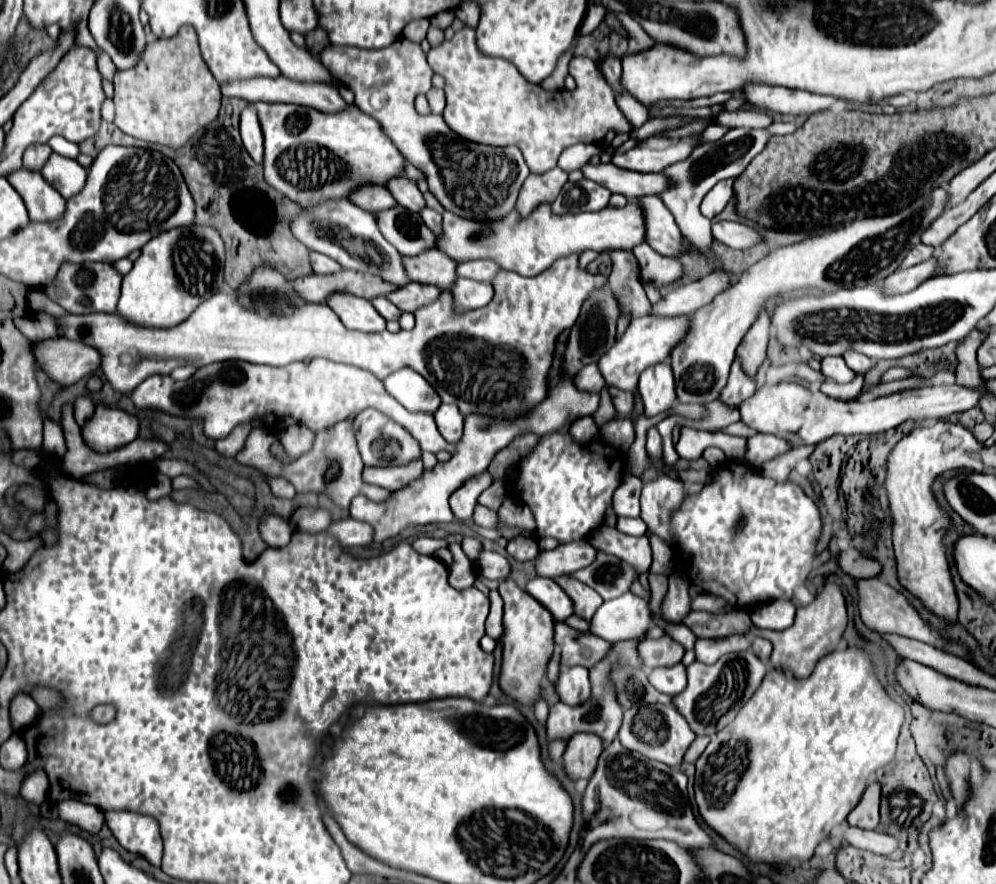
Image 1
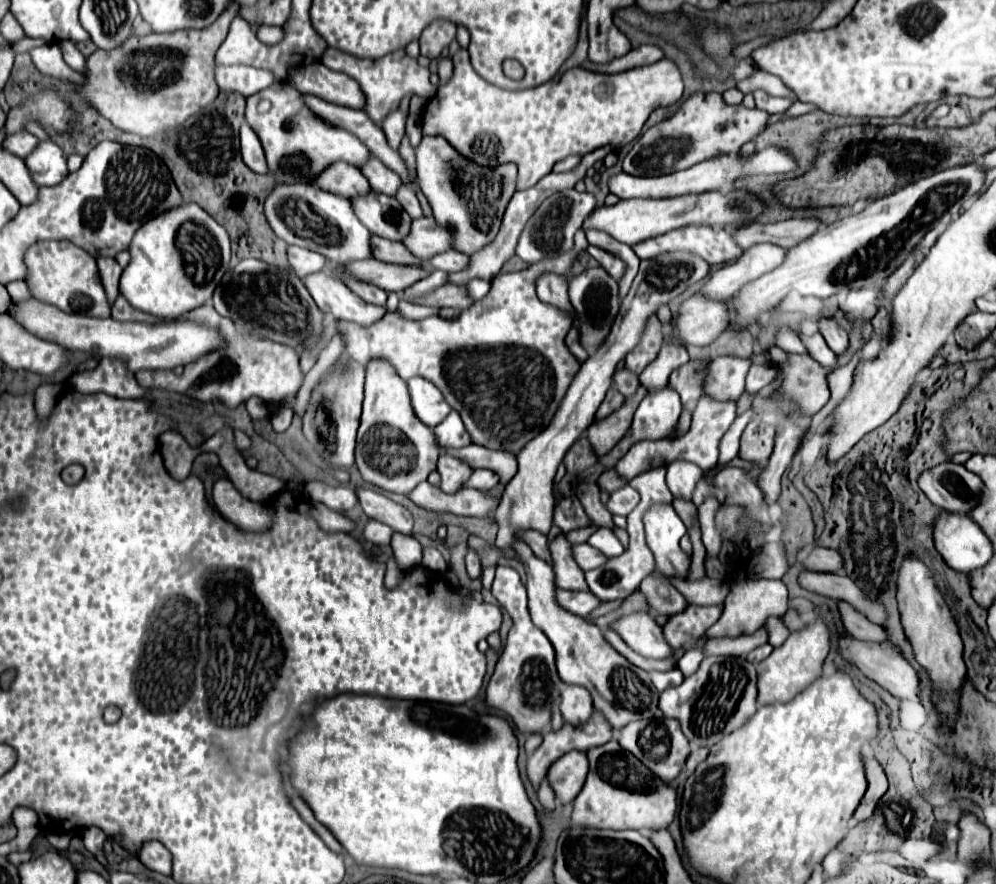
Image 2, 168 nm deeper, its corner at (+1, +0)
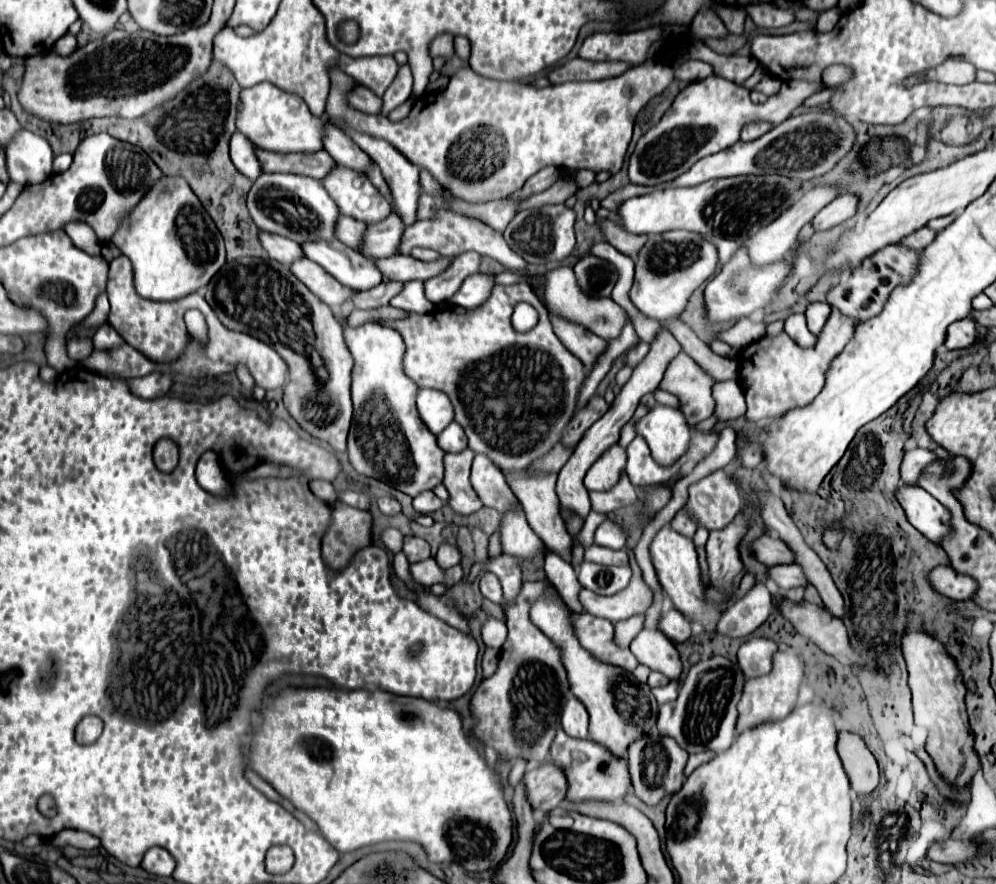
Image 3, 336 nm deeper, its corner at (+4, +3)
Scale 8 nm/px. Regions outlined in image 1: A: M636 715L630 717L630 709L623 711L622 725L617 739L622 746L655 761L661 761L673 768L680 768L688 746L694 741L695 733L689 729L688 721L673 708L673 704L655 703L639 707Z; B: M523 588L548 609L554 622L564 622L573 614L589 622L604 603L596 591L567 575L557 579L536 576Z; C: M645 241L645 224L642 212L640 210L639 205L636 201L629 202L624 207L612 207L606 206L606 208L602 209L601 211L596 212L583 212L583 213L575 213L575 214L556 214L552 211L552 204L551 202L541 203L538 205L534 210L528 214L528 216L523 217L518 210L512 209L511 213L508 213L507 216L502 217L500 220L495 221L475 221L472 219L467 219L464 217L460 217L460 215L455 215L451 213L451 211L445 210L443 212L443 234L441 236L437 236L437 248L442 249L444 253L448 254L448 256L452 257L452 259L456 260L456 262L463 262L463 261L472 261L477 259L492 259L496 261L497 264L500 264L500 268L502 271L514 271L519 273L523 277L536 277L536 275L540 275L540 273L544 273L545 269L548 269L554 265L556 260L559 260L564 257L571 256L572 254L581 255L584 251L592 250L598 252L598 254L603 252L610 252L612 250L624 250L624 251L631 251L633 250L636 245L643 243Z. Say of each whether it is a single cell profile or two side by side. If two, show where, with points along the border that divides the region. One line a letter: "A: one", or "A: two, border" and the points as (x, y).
A: one
B: two, border (554, 579), (571, 600), (574, 613)
C: one

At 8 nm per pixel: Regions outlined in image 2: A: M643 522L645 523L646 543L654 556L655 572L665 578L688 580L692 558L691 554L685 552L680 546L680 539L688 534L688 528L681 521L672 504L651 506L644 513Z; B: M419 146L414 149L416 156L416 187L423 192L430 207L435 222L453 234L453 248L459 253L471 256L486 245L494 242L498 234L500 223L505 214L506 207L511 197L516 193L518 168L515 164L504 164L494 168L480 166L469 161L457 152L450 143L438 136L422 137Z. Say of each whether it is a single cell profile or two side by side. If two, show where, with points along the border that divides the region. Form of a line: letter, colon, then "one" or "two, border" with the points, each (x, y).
A: one
B: one

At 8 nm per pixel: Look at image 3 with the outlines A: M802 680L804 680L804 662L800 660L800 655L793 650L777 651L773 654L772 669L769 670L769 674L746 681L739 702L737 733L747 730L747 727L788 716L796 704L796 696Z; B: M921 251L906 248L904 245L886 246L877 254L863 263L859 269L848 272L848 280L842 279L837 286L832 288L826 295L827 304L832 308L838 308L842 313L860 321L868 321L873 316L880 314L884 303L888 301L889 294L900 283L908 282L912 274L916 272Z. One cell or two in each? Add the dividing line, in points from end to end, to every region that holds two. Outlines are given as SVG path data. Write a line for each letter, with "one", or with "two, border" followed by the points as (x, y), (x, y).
A: one
B: one

